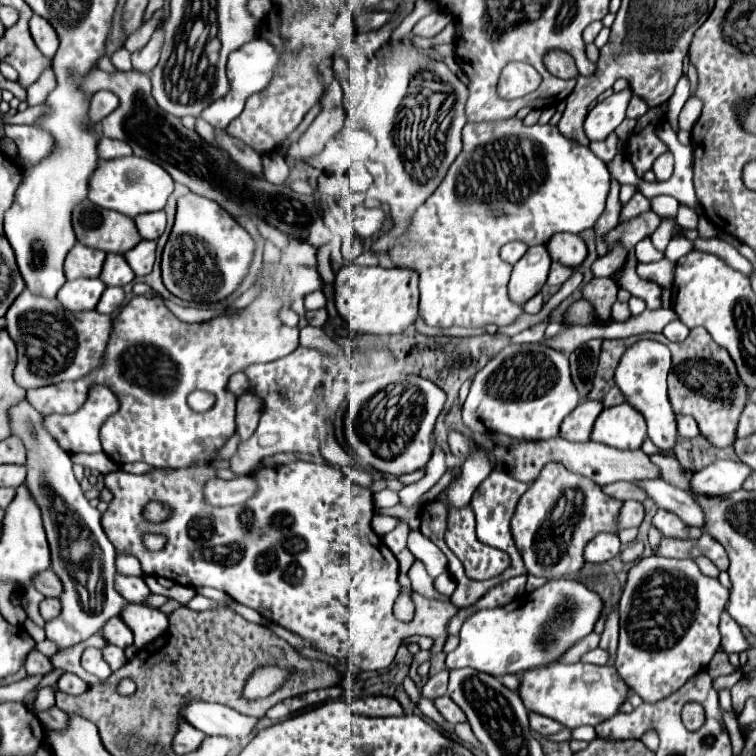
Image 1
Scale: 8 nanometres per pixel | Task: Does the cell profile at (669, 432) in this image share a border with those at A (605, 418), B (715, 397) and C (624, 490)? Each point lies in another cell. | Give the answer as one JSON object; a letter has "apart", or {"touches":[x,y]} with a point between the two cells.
{"A":{"touches":[641,414]},"B":{"touches":[668,372]},"C":"apart"}

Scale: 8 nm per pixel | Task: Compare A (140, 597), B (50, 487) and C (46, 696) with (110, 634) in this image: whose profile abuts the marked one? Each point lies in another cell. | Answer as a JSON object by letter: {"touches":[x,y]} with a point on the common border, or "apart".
{"A":"apart","B":{"touches":[107,621]},"C":"apart"}

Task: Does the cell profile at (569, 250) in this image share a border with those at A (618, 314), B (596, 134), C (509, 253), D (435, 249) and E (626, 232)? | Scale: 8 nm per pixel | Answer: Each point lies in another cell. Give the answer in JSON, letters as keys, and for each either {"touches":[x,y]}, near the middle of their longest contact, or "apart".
{"A":"apart","B":"apart","C":"apart","D":{"touches":[559,233]},"E":"apart"}

